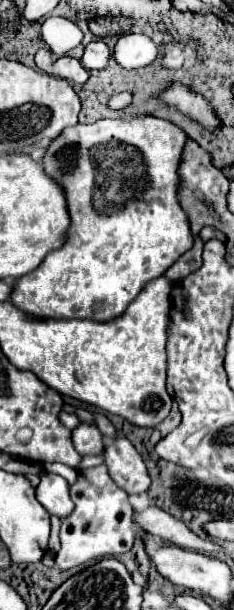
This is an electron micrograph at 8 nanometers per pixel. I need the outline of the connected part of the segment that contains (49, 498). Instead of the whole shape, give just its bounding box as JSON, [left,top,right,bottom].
[36,471,72,519]

